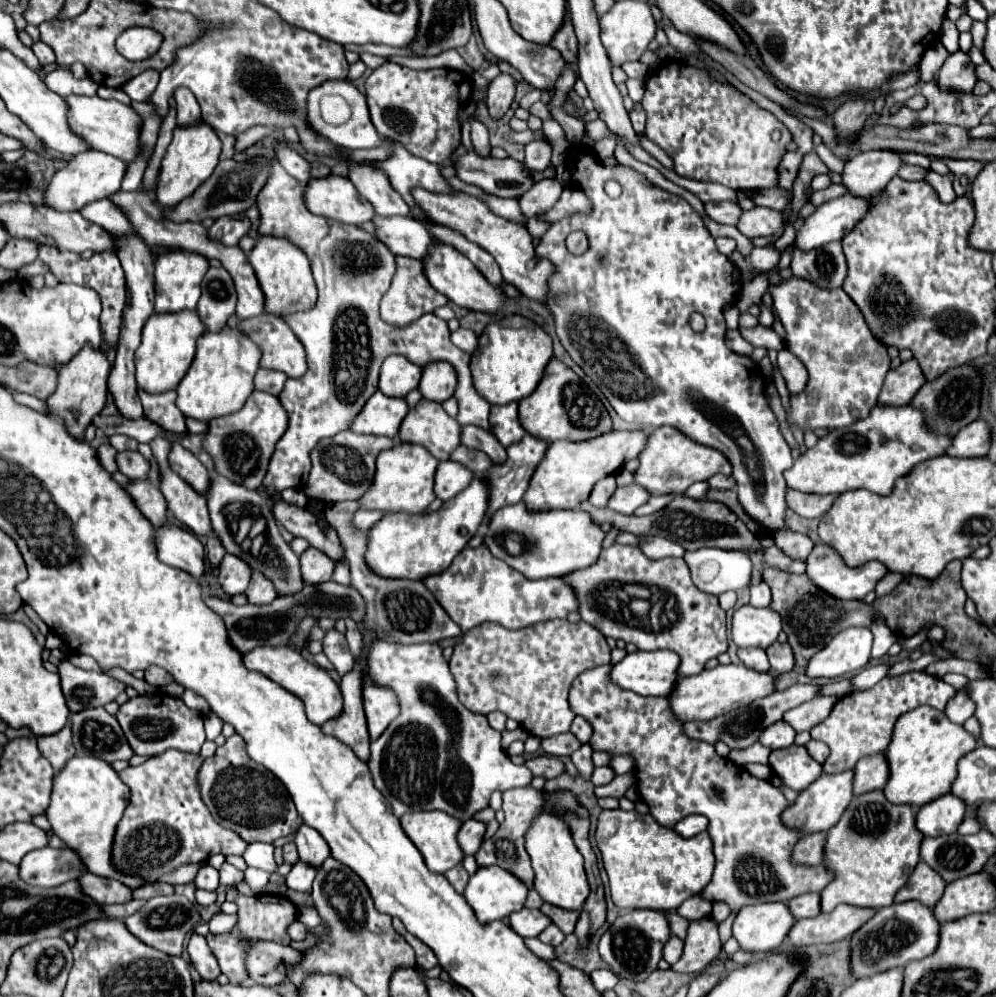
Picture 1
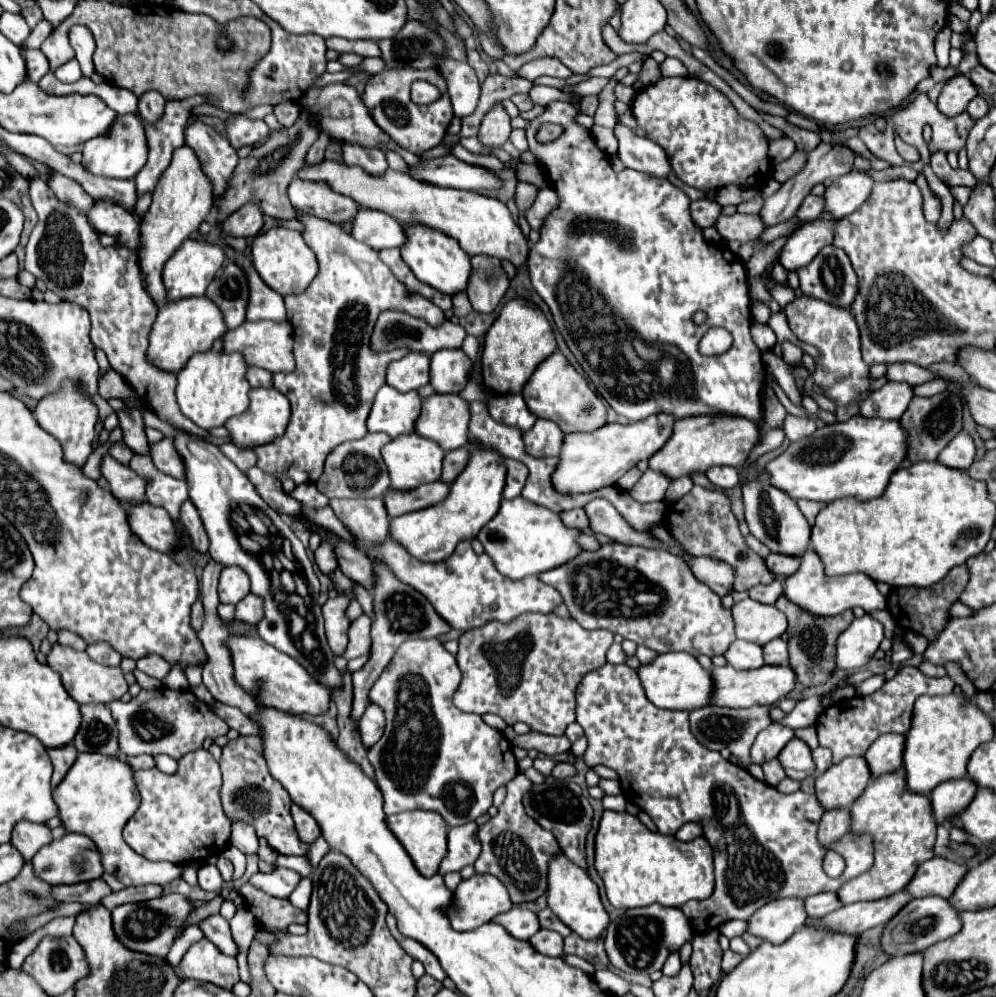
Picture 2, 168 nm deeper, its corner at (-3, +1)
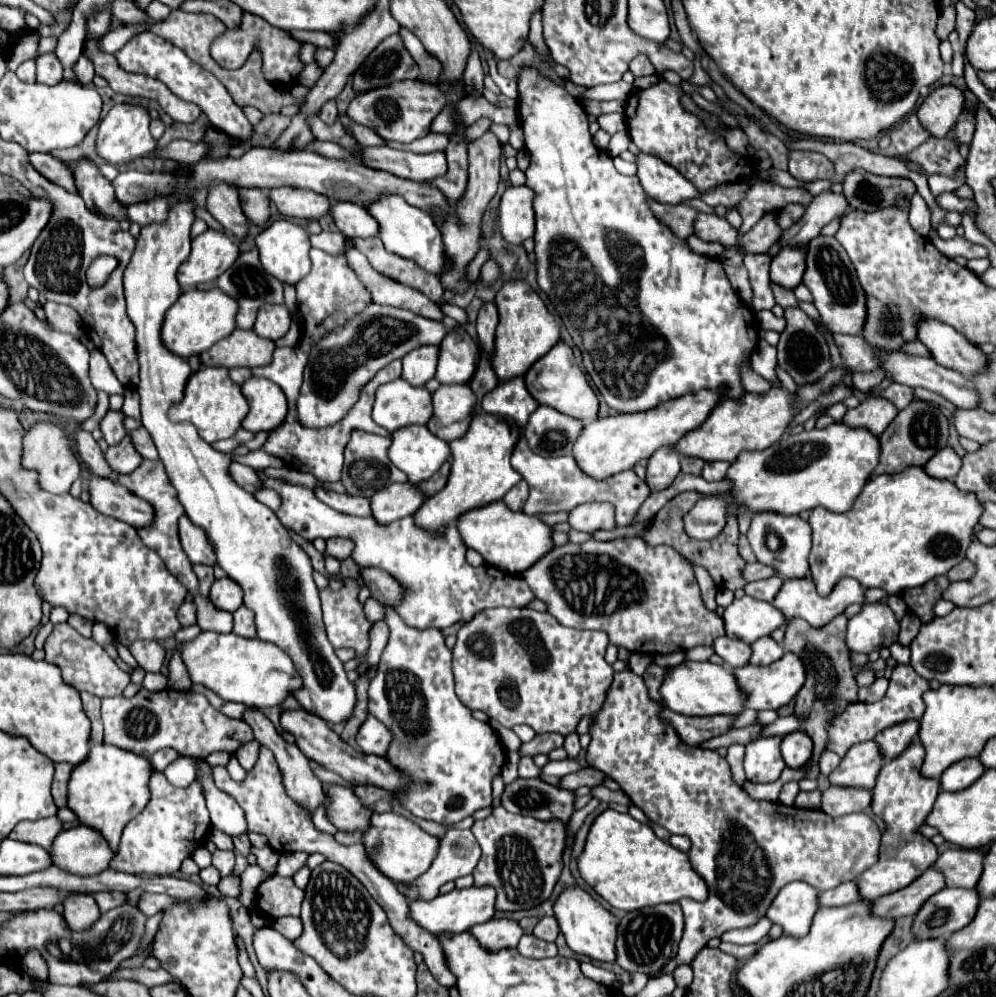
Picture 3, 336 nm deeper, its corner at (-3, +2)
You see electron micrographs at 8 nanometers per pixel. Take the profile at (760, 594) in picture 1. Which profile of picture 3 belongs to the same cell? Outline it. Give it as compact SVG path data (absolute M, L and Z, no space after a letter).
M769 577L769 579L761 579L761 581L753 581L753 583L747 583L745 585L745 593L753 599L761 599L761 601L773 601L775 595L779 593L783 585L783 579L781 577Z

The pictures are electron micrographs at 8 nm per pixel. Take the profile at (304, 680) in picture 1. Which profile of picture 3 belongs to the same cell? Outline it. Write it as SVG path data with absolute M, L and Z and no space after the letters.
M201 631L201 635L183 645L181 657L187 665L187 671L191 675L193 683L201 683L207 689L215 691L221 699L225 701L235 701L243 703L247 707L275 707L281 705L287 697L291 697L293 689L301 689L301 675L293 667L293 661L287 657L285 651L277 649L277 645L261 641L257 637L247 639L247 637L237 637L235 633L217 633L217 631Z

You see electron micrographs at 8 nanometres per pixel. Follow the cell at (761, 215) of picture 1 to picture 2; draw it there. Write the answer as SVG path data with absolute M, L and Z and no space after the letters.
M733 214L733 216L719 216L715 222L715 230L719 232L719 236L723 240L737 240L737 242L745 242L745 240L755 240L765 226L761 226L761 218L755 216L747 216L747 214Z

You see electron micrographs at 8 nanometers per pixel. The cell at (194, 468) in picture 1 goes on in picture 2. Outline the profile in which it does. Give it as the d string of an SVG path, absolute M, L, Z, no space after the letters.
M169 438L149 444L149 454L161 472L171 474L173 478L181 478L181 458L177 458L177 450L173 450L173 442L169 442Z

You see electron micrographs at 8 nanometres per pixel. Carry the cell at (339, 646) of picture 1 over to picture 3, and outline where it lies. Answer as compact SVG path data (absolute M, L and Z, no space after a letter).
M351 579L345 581L341 591L323 589L323 623L327 629L327 637L335 649L351 647L357 657L363 657L369 645L369 627L371 623L363 615L363 605L357 601L359 585Z

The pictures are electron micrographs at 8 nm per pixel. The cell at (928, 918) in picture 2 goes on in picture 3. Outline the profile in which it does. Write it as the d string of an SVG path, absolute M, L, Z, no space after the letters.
M941 889L939 893L931 895L915 913L915 939L949 937L971 923L977 905L979 897L975 889Z

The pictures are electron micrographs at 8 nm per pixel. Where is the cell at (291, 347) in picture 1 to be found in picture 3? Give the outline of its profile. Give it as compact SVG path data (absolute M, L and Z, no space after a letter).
M235 329L229 337L217 341L209 351L201 353L201 363L211 367L259 367L269 365L275 341L257 337L253 329Z

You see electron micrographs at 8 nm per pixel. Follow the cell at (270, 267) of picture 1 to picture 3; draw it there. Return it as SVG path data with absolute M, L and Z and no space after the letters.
M277 219L257 235L255 243L259 249L263 269L271 277L277 277L281 283L297 285L297 281L301 281L305 275L309 275L309 271L311 271L311 261L309 261L311 245L307 239L307 231L303 227L299 227L297 223L287 221L287 219Z

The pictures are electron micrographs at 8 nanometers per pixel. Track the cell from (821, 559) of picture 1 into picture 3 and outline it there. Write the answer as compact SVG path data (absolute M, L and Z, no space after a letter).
M805 577L805 579L785 579L781 591L777 593L773 605L787 617L801 617L805 619L809 625L813 627L823 627L827 625L835 615L843 613L851 603L859 603L859 605L865 605L865 589L861 587L859 581L853 581L851 577L843 577L829 595L821 597L813 585L813 579L811 577Z

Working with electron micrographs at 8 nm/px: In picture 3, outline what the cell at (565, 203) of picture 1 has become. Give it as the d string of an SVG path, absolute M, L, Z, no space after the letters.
M527 185L509 187L499 205L499 227L503 237L519 245L535 233L535 213L533 213L533 189Z

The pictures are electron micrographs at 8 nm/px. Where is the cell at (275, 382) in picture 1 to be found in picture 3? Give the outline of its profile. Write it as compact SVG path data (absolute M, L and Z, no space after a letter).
M237 367L237 369L229 369L229 377L231 377L235 383L243 385L247 379L253 377L253 371L251 371L249 367Z

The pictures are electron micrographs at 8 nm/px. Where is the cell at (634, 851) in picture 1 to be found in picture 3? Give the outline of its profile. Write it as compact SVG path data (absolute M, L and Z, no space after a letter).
M613 809L603 811L591 825L579 857L581 877L615 909L633 911L657 903L675 903L683 897L705 901L707 885L691 867L689 855L661 841L649 825Z

